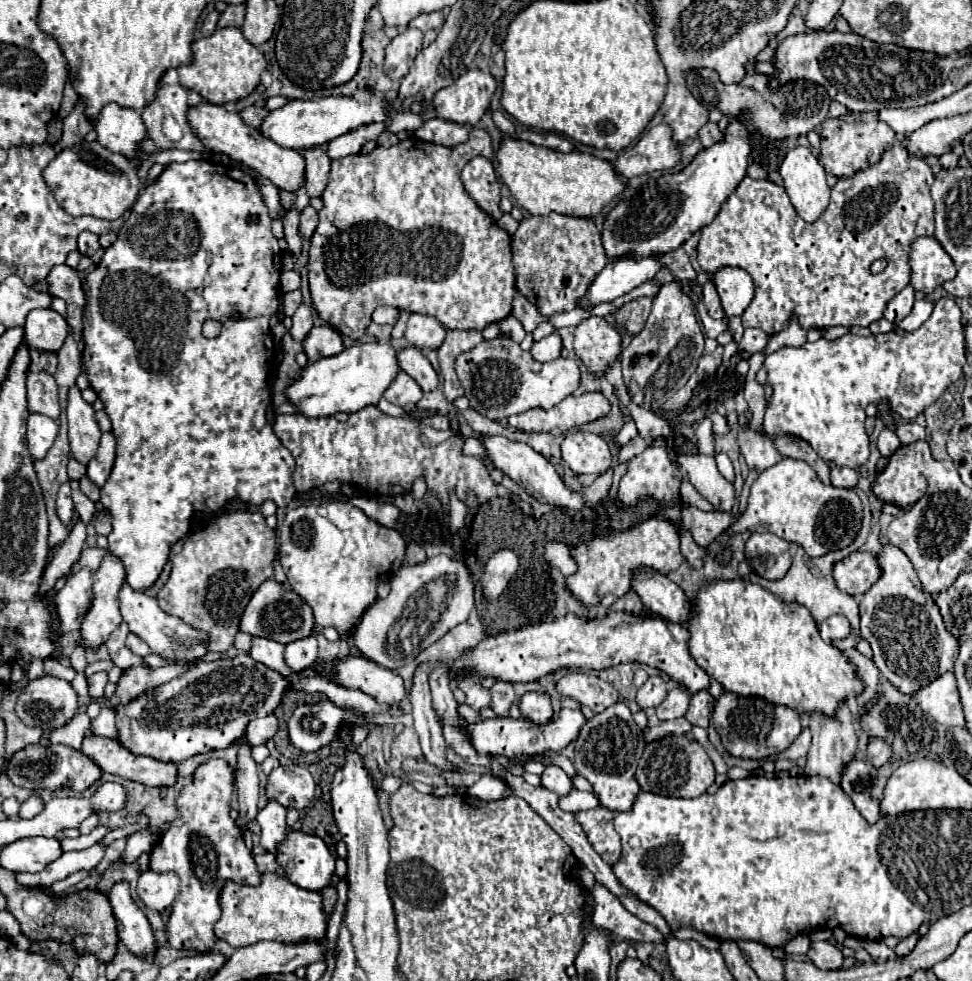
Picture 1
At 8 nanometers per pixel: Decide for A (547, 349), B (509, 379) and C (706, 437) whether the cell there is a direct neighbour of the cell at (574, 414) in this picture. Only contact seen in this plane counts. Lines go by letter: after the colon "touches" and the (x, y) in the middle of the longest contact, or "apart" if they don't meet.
A: apart
B: touches (540, 406)
C: apart

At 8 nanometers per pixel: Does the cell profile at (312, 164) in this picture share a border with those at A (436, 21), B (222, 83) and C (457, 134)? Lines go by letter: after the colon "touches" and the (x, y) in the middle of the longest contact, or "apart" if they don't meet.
A: apart
B: apart
C: apart

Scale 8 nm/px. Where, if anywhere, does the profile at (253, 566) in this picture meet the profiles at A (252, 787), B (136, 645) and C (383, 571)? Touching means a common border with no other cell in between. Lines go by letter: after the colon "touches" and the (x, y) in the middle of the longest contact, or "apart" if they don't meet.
A: apart
B: apart
C: touches (277, 544)

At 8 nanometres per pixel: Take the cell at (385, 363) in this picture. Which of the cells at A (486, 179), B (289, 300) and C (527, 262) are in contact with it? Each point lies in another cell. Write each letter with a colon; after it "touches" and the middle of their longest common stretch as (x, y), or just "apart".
A: apart
B: apart
C: apart

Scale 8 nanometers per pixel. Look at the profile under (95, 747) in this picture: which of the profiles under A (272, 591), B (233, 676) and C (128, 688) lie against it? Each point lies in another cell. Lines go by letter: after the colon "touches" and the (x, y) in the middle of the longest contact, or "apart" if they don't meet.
A: apart
B: touches (144, 755)
C: apart

